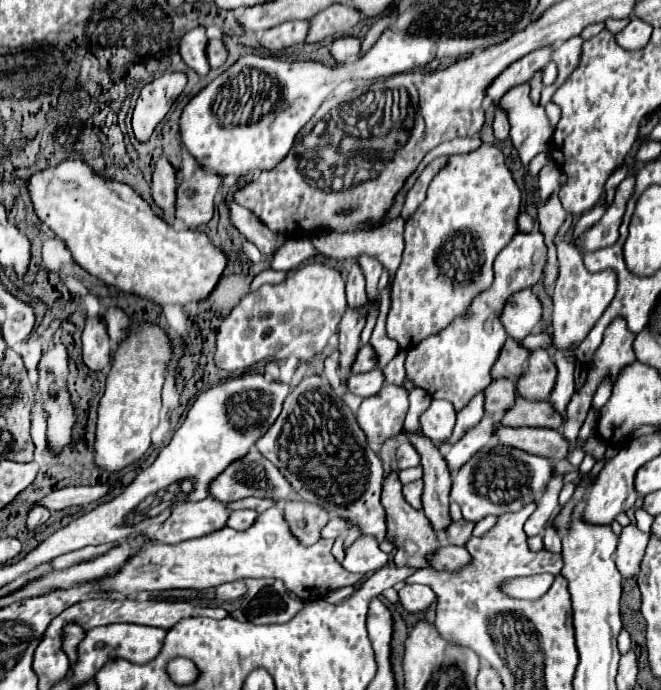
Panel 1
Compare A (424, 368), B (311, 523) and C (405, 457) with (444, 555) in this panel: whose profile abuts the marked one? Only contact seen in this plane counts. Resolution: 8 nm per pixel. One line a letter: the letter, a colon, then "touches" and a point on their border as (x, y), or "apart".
A: apart
B: apart
C: apart

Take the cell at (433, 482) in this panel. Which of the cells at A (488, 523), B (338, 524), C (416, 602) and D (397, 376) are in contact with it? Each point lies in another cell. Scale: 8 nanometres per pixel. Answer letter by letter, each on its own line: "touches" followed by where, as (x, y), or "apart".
A: apart
B: apart
C: apart
D: apart

